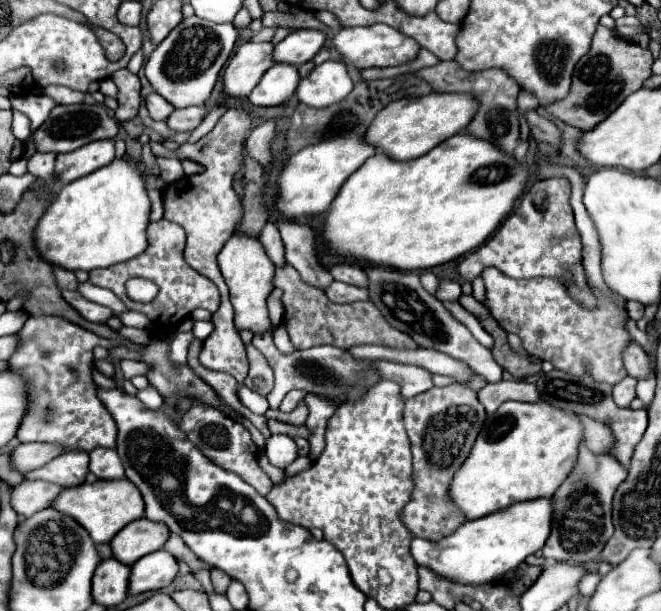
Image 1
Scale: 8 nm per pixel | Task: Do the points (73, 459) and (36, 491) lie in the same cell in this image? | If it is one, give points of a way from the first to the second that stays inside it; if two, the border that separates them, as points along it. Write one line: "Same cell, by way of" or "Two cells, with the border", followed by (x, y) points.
Two cells, with the border (25, 479), (31, 481), (45, 480), (46, 482), (59, 484), (60, 486), (65, 487)

